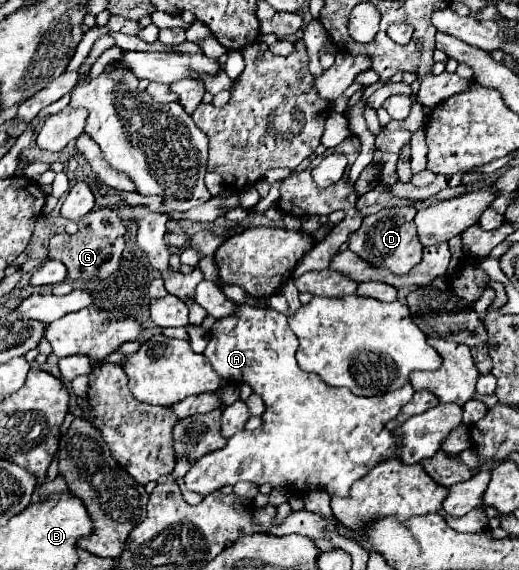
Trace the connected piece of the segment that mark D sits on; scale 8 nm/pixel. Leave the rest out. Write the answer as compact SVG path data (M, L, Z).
M392 206L392 208L384 208L376 214L370 214L364 218L360 230L356 230L350 236L348 248L354 254L358 254L360 258L364 258L366 262L370 262L372 266L388 268L394 274L406 274L422 260L422 250L424 250L424 246L416 234L414 216L416 216L414 206L402 206L402 208Z

